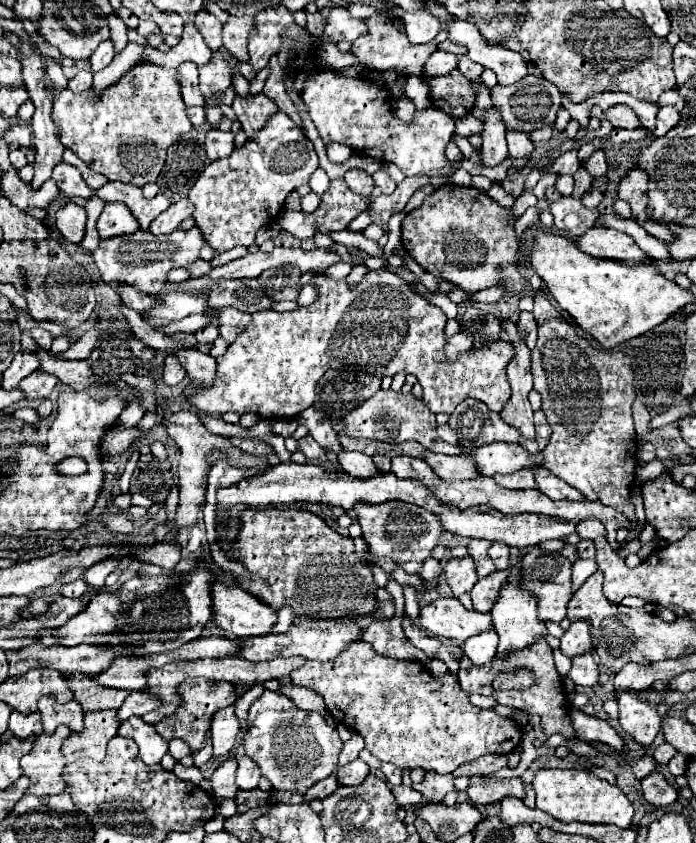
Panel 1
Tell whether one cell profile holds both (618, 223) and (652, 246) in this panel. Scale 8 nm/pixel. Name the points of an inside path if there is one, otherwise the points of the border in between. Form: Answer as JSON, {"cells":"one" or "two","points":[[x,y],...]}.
{"cells":"one","points":[[619,223]]}

